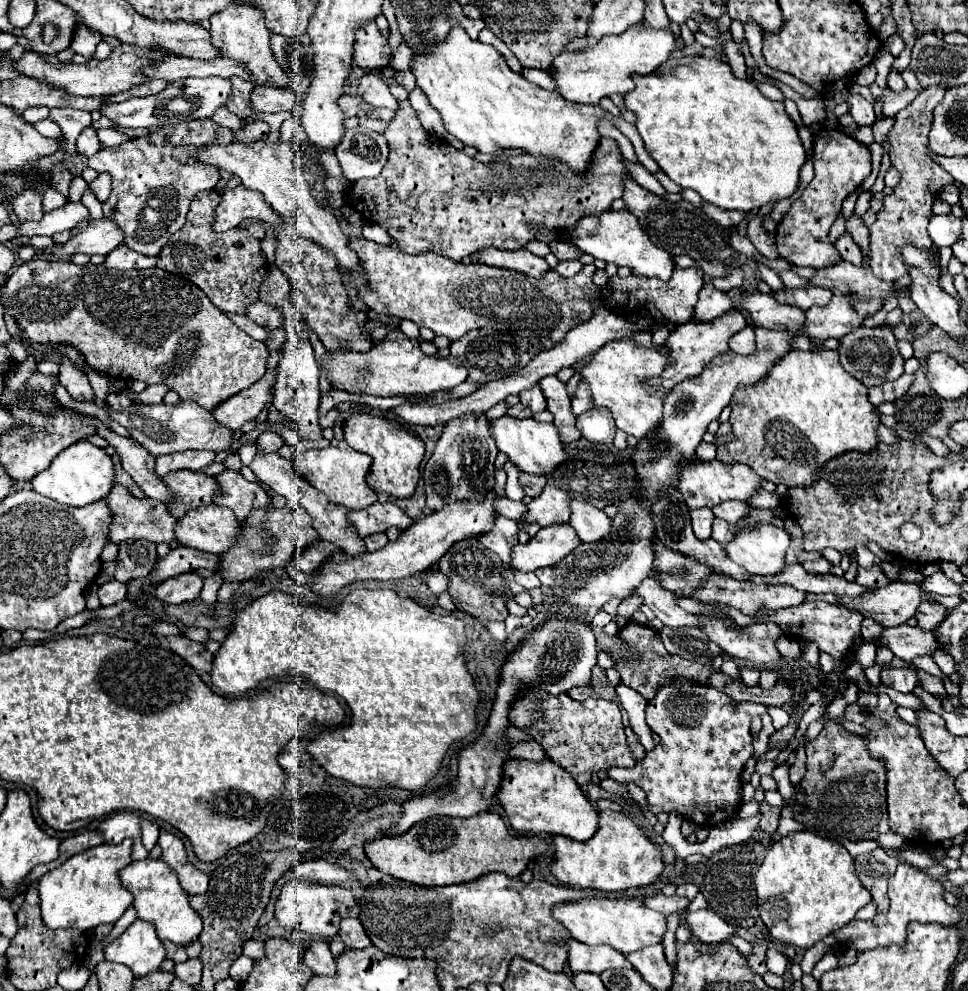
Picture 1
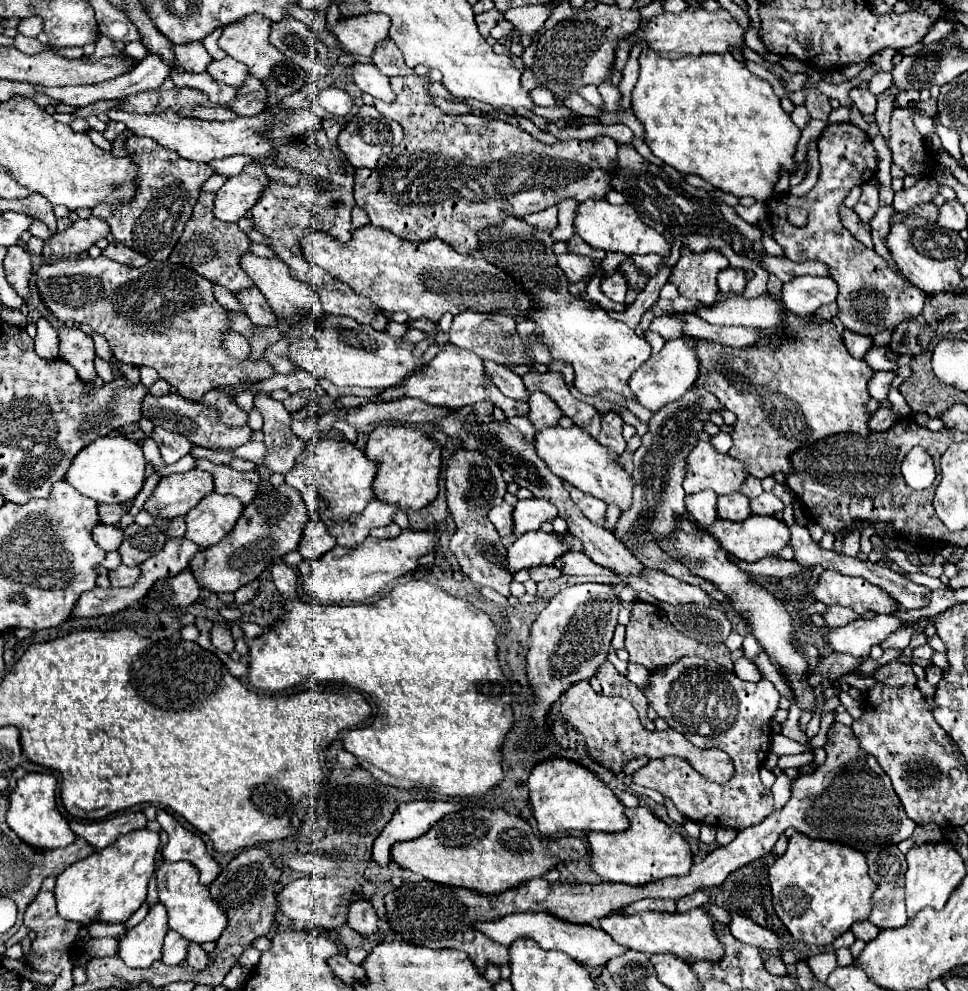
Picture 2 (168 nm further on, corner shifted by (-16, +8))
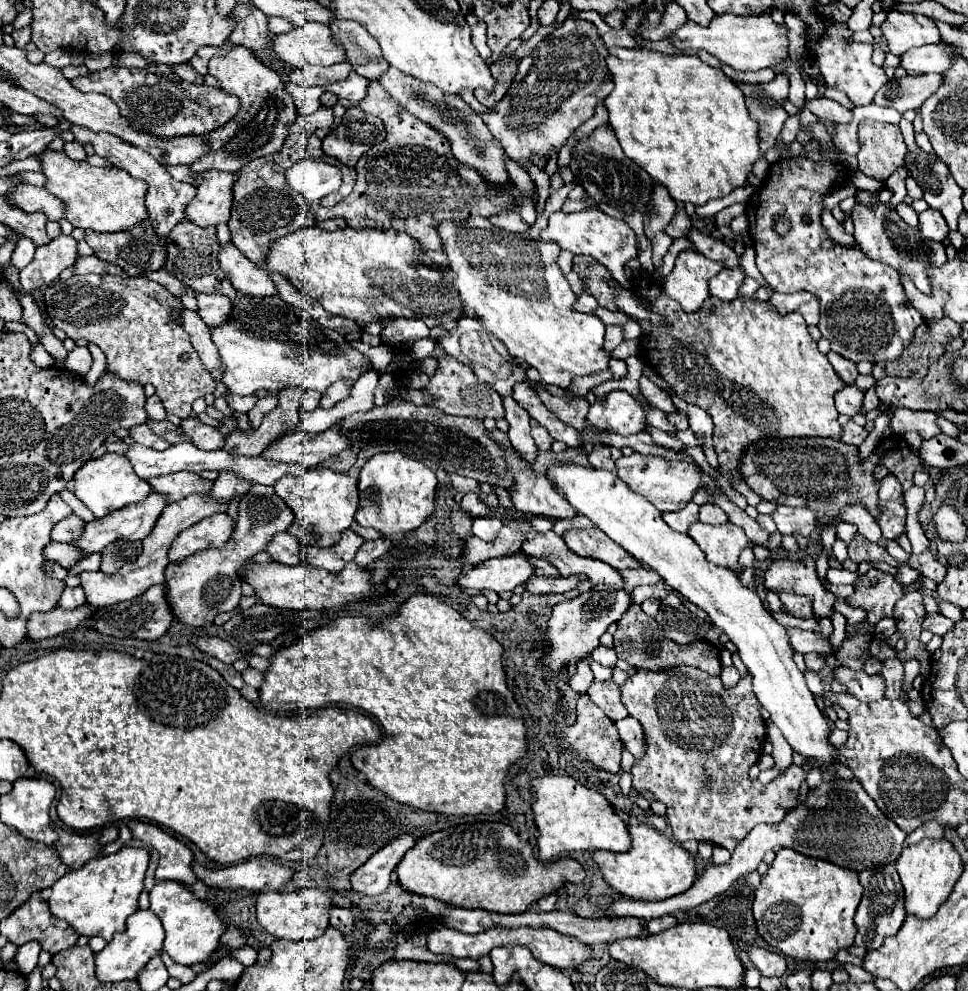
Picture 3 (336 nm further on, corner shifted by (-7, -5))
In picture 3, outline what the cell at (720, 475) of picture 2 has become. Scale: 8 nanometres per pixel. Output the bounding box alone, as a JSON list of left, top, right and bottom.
[615,453,703,513]

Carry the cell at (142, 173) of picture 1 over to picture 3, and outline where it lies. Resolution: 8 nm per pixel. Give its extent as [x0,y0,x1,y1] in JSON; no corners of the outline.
[85,219,167,277]

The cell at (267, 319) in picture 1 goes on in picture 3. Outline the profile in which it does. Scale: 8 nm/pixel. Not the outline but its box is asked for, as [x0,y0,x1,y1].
[197,295,231,327]

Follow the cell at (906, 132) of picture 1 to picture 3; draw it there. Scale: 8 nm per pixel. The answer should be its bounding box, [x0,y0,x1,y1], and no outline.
[857,119,907,181]

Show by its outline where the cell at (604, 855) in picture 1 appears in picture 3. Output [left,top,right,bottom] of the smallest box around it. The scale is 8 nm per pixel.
[593,825,697,901]

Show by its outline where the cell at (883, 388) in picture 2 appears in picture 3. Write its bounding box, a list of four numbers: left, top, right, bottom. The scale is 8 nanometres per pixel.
[835,385,865,417]

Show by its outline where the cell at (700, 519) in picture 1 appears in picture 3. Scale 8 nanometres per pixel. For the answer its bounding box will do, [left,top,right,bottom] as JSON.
[663,503,699,533]

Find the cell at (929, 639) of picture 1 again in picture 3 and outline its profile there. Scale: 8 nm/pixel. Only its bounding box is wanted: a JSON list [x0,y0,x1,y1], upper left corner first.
[787,629,833,659]

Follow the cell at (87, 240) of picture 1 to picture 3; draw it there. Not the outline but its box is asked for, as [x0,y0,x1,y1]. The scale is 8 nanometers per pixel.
[19,235,77,291]

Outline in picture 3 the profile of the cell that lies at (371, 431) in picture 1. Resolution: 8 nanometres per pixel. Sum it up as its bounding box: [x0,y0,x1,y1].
[355,453,437,539]

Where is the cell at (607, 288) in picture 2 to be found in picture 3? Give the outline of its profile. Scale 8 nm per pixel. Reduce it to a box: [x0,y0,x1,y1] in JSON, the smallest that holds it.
[575,295,597,313]

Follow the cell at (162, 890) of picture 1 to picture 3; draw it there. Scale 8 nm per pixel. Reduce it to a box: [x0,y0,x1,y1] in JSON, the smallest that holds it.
[149,881,225,965]

